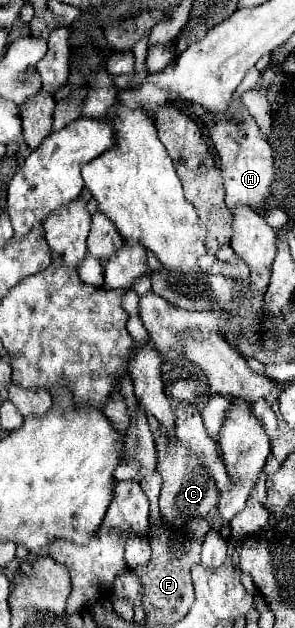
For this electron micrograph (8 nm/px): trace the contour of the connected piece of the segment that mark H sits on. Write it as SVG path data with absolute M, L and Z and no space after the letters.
M239 99L231 101L229 113L231 113L231 119L225 119L225 117L217 119L209 127L211 139L221 159L221 173L223 173L223 183L225 183L225 205L229 209L235 209L237 205L261 209L265 207L265 201L271 191L273 175L275 175L273 151L271 151L271 145L259 135L259 127L255 119L247 113L245 105Z

